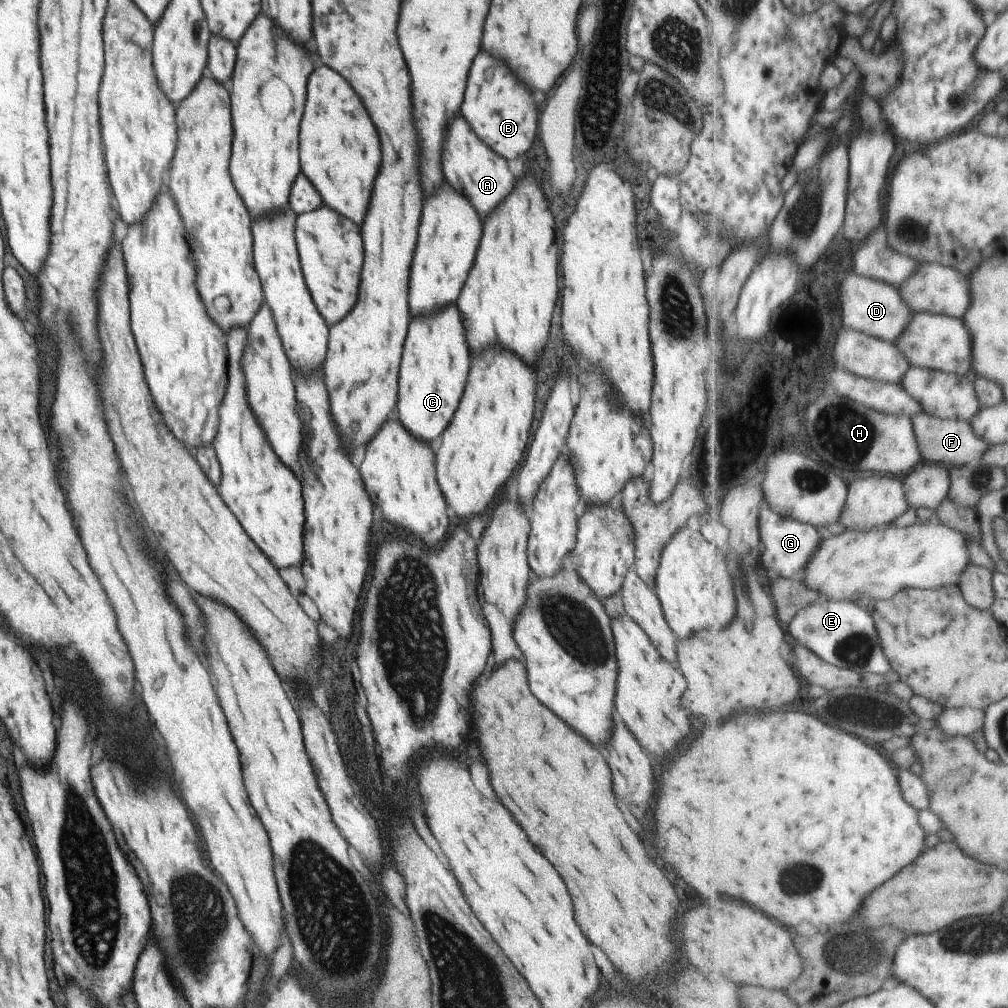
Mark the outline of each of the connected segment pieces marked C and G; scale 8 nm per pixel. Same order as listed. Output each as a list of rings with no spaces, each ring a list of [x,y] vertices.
[[[453,304],[429,318],[417,318],[409,322],[399,364],[397,408],[394,414],[397,412],[401,427],[413,439],[431,445],[431,440],[445,430],[461,398],[467,370],[467,346],[463,340],[459,314]]]
[[[772,509],[760,510],[760,516],[762,542],[765,544],[765,554],[763,554],[765,569],[778,571],[785,579],[793,578],[795,574],[803,574],[820,547],[824,545],[819,530],[796,519],[784,518]]]

